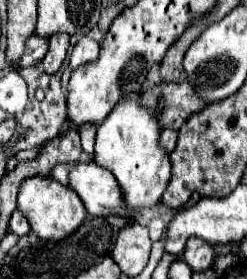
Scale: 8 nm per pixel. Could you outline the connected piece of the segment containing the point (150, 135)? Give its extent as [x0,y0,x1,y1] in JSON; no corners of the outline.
[94,99,170,209]

